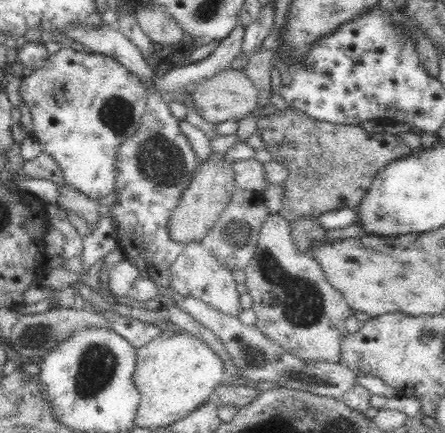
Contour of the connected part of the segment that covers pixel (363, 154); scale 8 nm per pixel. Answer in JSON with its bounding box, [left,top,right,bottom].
[256,104,414,222]

